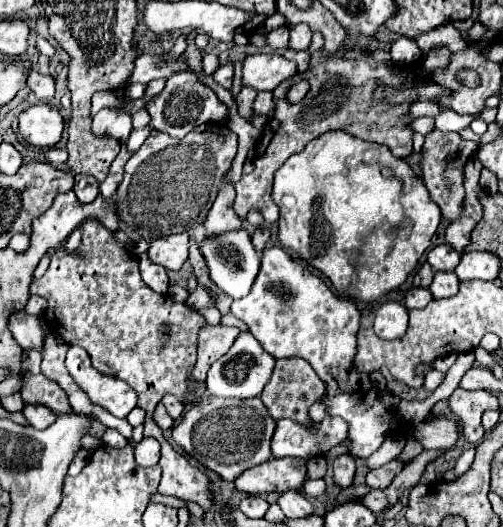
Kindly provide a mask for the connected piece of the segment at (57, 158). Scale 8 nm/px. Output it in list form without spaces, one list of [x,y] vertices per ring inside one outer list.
[[[49,148],[43,152],[43,156],[51,166],[61,166],[67,160],[67,150],[65,148]]]

